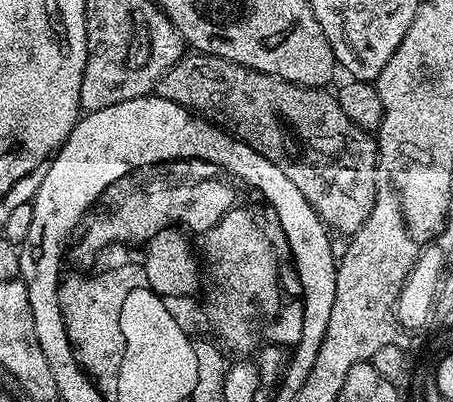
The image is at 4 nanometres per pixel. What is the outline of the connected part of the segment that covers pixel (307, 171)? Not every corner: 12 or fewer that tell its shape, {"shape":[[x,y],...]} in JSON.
{"shape":[[188,55],[154,93],[270,159],[329,230],[376,198],[378,141],[331,92]]}

